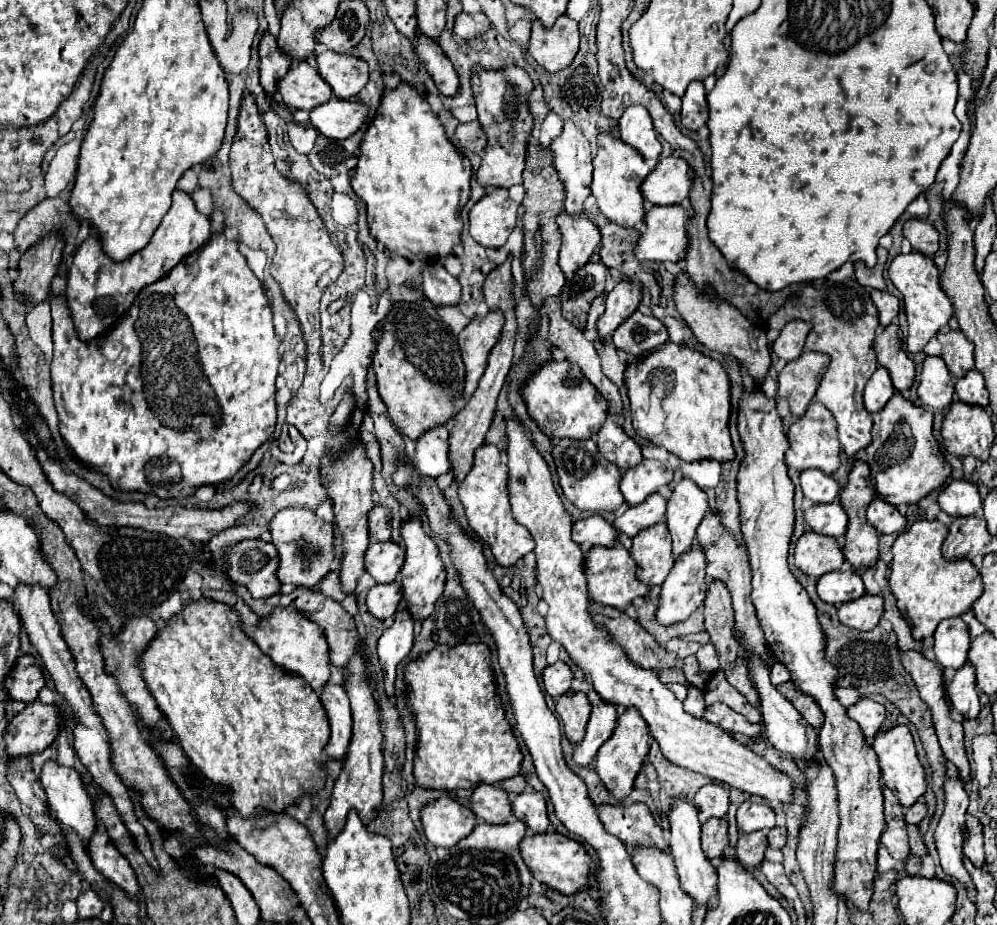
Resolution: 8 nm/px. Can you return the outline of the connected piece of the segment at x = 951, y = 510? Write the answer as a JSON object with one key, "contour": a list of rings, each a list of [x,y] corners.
{"contour":[[[959,478],[953,480],[941,494],[939,494],[939,506],[945,510],[949,516],[971,516],[979,512],[981,508],[981,498],[979,490],[973,482]]]}

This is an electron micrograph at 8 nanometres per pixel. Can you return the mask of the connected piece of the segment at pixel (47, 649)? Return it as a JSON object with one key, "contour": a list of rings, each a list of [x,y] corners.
{"contour":[[[21,584],[19,588],[15,588],[15,596],[17,596],[17,606],[19,606],[19,614],[25,622],[25,628],[27,628],[27,634],[29,634],[29,640],[31,644],[37,648],[37,652],[41,654],[43,658],[43,664],[47,668],[47,672],[51,674],[51,678],[55,680],[55,686],[59,690],[59,694],[65,696],[69,708],[73,710],[73,718],[77,720],[77,726],[75,726],[75,752],[79,756],[79,760],[83,762],[83,766],[91,772],[93,776],[93,782],[99,784],[105,794],[111,796],[119,816],[125,820],[125,826],[127,830],[131,832],[137,848],[143,852],[143,856],[147,858],[147,862],[157,868],[157,860],[153,856],[153,850],[151,850],[151,842],[147,838],[147,832],[145,828],[139,824],[137,816],[135,816],[135,808],[133,808],[133,796],[129,792],[129,788],[121,782],[119,774],[115,772],[113,764],[111,764],[111,746],[109,746],[109,734],[101,722],[101,716],[95,712],[93,708],[93,702],[91,702],[91,694],[87,692],[83,680],[79,680],[77,672],[75,672],[75,658],[73,654],[69,652],[63,636],[61,636],[61,628],[59,628],[59,622],[51,610],[51,604],[49,604],[49,596],[47,596],[47,590],[41,588],[41,586],[25,586]]]}

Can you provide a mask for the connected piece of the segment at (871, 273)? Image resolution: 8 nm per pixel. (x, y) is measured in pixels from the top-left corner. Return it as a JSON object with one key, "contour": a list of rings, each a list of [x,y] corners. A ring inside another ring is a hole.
{"contour":[[[883,260],[875,268],[867,268],[863,262],[855,262],[855,278],[859,280],[859,284],[869,288],[877,288],[877,290],[887,288],[883,278]]]}

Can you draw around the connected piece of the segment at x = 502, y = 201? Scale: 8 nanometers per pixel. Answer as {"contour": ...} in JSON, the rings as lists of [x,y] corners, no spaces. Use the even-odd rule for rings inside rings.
{"contour":[[[507,190],[487,192],[469,212],[471,236],[485,248],[501,248],[517,224],[519,204],[507,196]]]}

